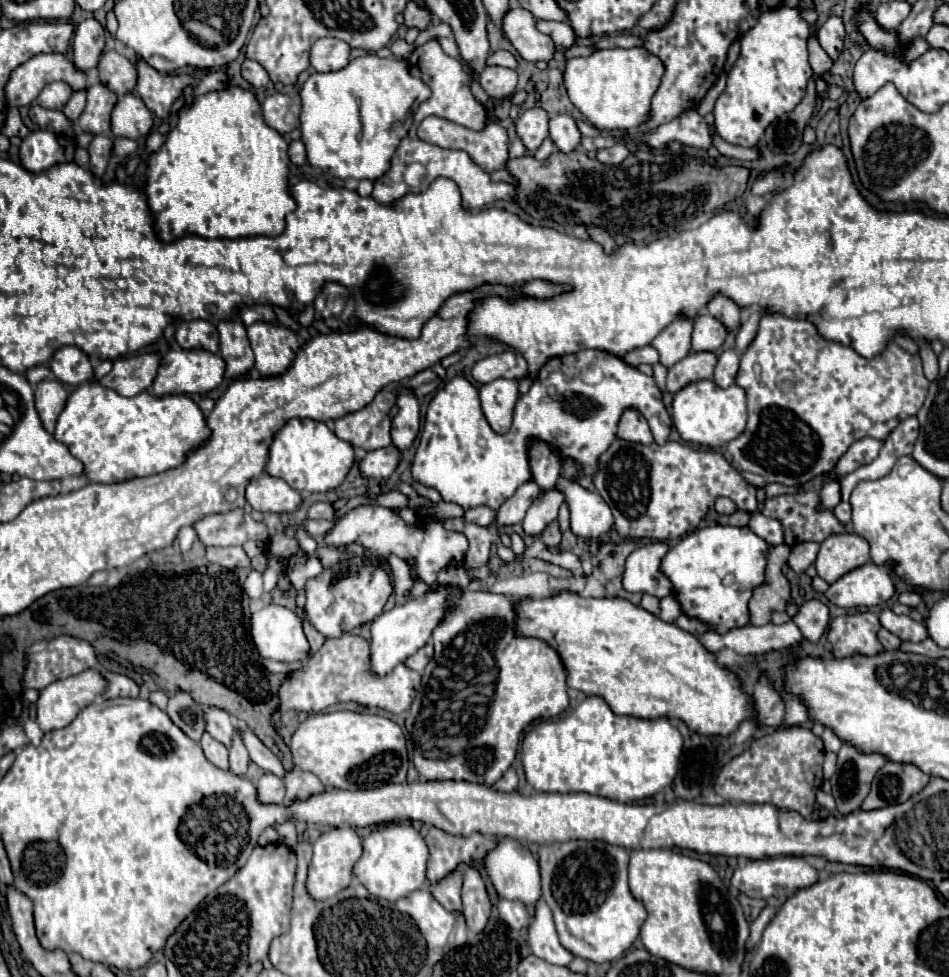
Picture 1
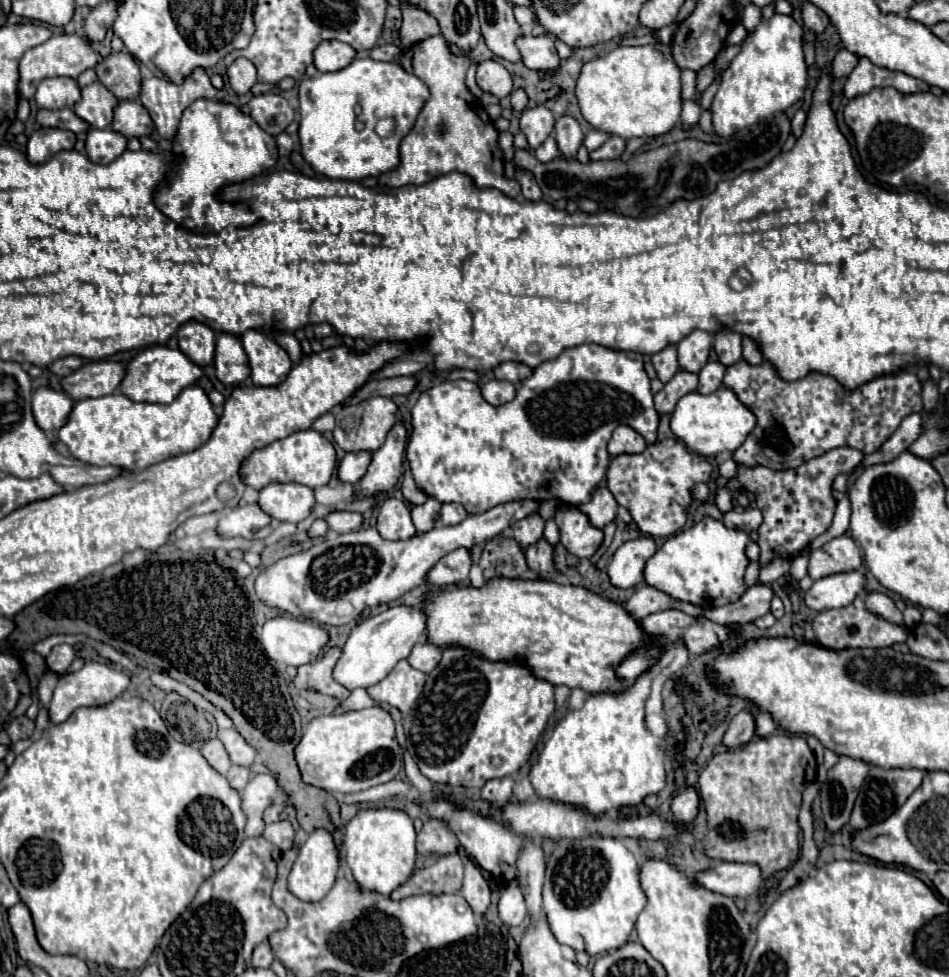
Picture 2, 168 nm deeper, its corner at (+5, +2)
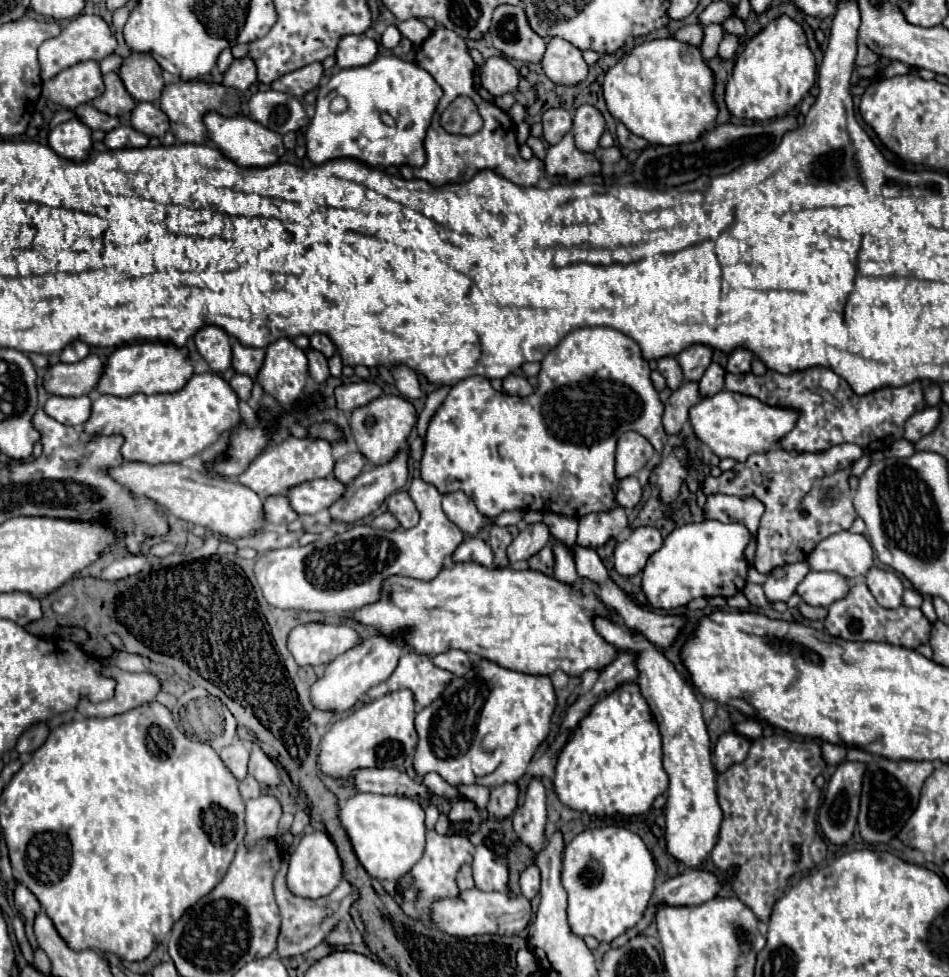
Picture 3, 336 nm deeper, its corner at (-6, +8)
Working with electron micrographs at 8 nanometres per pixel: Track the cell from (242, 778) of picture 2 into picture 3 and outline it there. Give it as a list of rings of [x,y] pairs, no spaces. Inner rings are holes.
[[[247,774],[245,780],[241,780],[239,790],[241,790],[241,796],[243,796],[245,800],[249,800],[249,798],[257,798],[257,796],[263,792],[261,786],[259,786],[259,782],[257,782],[251,774]]]

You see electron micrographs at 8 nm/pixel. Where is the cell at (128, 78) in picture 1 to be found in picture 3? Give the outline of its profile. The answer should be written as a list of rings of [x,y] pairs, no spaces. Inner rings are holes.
[[[133,52],[123,60],[117,74],[137,102],[157,102],[165,86],[161,68],[149,54]]]

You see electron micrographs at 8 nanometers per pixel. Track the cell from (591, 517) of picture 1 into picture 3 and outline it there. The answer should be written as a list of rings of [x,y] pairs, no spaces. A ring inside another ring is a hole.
[[[627,476],[617,484],[615,502],[619,506],[623,506],[623,508],[635,508],[639,504],[639,500],[641,500],[641,494],[643,494],[643,488],[637,482],[637,478],[635,476]]]

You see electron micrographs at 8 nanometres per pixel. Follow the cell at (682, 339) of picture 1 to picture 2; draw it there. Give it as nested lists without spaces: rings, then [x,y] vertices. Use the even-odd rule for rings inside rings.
[[[666,346],[658,354],[652,356],[652,366],[660,378],[662,384],[666,384],[676,372],[678,372],[678,356],[676,356],[676,346]]]

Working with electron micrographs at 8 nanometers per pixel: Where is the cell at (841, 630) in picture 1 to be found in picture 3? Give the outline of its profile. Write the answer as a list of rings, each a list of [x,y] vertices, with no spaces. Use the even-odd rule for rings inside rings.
[[[861,582],[851,586],[849,596],[833,602],[825,618],[825,630],[831,636],[853,640],[853,642],[889,642],[889,644],[897,644],[911,650],[915,650],[923,642],[929,642],[929,628],[931,624],[919,608],[901,606],[895,610],[887,610],[875,602],[869,588]]]

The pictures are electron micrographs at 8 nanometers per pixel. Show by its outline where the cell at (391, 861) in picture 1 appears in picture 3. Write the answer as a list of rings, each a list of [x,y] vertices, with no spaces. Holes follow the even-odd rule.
[[[359,792],[339,810],[343,828],[347,830],[353,850],[369,872],[369,876],[385,882],[401,880],[423,856],[425,850],[425,812],[421,804],[405,796],[383,796]]]

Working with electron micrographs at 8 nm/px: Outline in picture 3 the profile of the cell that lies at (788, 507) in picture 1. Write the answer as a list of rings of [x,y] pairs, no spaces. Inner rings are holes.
[[[839,444],[825,452],[785,452],[773,448],[763,454],[751,454],[745,462],[737,462],[719,478],[709,476],[703,482],[705,494],[757,496],[765,504],[765,516],[757,532],[755,568],[769,574],[773,568],[805,560],[813,548],[831,534],[849,530],[857,512],[849,492],[849,474],[853,462],[863,456],[857,444]]]

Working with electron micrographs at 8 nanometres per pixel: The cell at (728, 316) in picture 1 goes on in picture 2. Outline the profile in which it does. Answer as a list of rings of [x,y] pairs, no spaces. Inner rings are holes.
[[[730,330],[718,332],[714,336],[714,350],[718,354],[718,360],[724,366],[732,366],[742,358],[742,336],[734,334]]]

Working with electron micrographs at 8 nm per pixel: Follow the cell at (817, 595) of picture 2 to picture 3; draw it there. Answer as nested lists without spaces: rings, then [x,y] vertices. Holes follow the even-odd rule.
[[[809,572],[797,586],[797,594],[811,606],[829,606],[849,594],[849,580],[837,572]]]

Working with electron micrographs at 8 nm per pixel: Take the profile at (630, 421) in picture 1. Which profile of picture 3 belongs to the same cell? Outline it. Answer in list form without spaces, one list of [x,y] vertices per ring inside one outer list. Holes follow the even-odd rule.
[[[633,430],[623,432],[617,440],[617,478],[621,480],[625,476],[635,474],[653,458],[653,454],[655,450],[645,436]]]

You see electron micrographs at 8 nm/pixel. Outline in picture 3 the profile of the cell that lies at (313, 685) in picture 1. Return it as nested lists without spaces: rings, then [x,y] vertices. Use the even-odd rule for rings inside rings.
[[[407,650],[401,656],[399,666],[389,676],[389,680],[379,684],[379,686],[375,686],[373,688],[375,694],[369,692],[369,696],[371,698],[381,698],[387,692],[407,688],[407,690],[413,692],[415,702],[419,706],[429,706],[445,690],[445,684],[449,684],[451,678],[453,678],[453,674],[437,668],[431,662],[429,656],[423,656],[423,654],[417,654],[413,650]]]

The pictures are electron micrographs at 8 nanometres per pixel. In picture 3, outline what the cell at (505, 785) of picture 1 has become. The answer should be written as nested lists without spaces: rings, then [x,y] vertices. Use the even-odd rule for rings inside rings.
[[[501,784],[491,788],[491,798],[487,804],[487,810],[491,818],[501,820],[505,816],[511,816],[513,810],[517,808],[517,796],[519,796],[519,786],[517,784]]]

